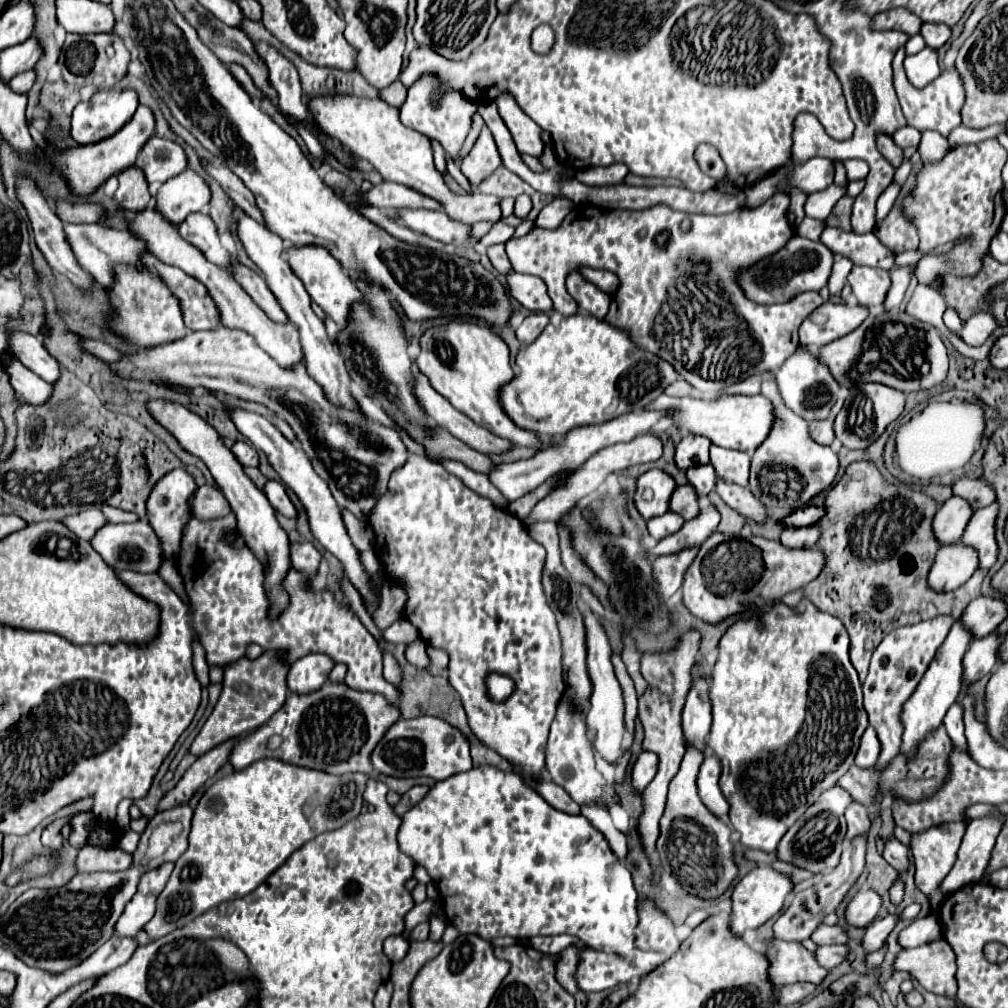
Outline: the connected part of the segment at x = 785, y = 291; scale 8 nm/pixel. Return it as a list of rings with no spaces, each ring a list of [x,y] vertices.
[[[796,235],[776,255],[762,259],[754,267],[750,267],[750,271],[744,271],[740,275],[740,285],[748,295],[748,299],[756,303],[762,305],[784,303],[804,291],[820,291],[828,283],[832,265],[834,265],[834,255],[832,251],[828,251],[828,247]]]

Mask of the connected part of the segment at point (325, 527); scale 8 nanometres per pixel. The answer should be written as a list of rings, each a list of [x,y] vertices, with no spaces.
[[[234,409],[234,411],[230,411],[230,417],[232,417],[234,425],[238,427],[238,431],[240,431],[242,435],[246,435],[246,437],[252,441],[252,445],[254,445],[256,449],[262,449],[262,451],[268,455],[270,465],[276,469],[276,473],[282,477],[282,481],[284,481],[284,483],[298,495],[298,499],[302,501],[302,505],[304,505],[304,509],[306,509],[306,513],[308,513],[308,523],[310,523],[312,535],[322,543],[322,547],[326,547],[330,553],[334,553],[334,555],[342,561],[344,573],[348,575],[348,579],[352,581],[352,585],[364,595],[366,605],[368,605],[370,609],[374,609],[374,607],[378,605],[378,597],[376,597],[376,595],[370,591],[370,587],[368,587],[368,577],[366,577],[366,573],[364,573],[364,569],[362,569],[362,565],[360,565],[360,561],[358,561],[358,551],[356,551],[356,547],[352,545],[352,541],[350,541],[350,537],[348,537],[348,533],[346,533],[346,527],[344,527],[344,523],[342,523],[340,507],[338,507],[338,503],[334,501],[332,493],[328,491],[328,485],[316,475],[316,471],[314,471],[310,459],[304,455],[304,451],[300,451],[298,447],[294,447],[268,419],[256,415],[256,413],[244,411],[244,409]]]

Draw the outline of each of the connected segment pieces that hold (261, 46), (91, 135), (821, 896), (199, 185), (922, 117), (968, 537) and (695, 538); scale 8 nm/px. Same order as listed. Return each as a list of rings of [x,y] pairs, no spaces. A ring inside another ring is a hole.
[[[258,43],[256,53],[268,65],[270,81],[276,87],[278,104],[283,116],[295,122],[293,126],[304,140],[309,153],[317,159],[324,158],[323,147],[310,129],[304,125],[307,120],[306,103],[304,103],[304,93],[300,89],[296,67],[266,43]]]
[[[132,89],[96,91],[88,101],[82,101],[74,107],[70,135],[78,145],[88,145],[88,143],[98,143],[100,139],[108,139],[108,135],[114,135],[116,131],[120,131],[120,127],[124,127],[132,119],[136,107],[138,107],[138,99]]]
[[[858,837],[850,843],[844,843],[842,859],[838,867],[834,867],[830,873],[822,875],[810,889],[800,891],[794,895],[794,901],[790,907],[776,919],[774,923],[774,937],[782,941],[804,941],[812,937],[812,931],[822,925],[824,917],[830,913],[836,913],[840,903],[844,901],[846,893],[852,889],[852,885],[858,881],[858,877],[864,871],[864,855],[866,855],[866,837]]]
[[[184,171],[160,185],[154,193],[154,209],[178,227],[190,213],[209,213],[210,189],[200,175]]]
[[[902,46],[893,59],[892,67],[894,87],[896,87],[896,93],[898,93],[902,109],[918,109],[918,111],[904,111],[904,117],[906,117],[908,125],[912,125],[912,127],[916,127],[920,131],[932,129],[932,131],[938,131],[944,137],[948,137],[948,133],[954,127],[960,125],[960,109],[964,105],[964,85],[960,83],[960,73],[952,65],[952,67],[944,69],[938,79],[928,83],[928,87],[918,89],[918,87],[912,87],[908,83],[908,77],[904,75],[903,61],[905,57],[905,46]]]
[[[996,503],[974,511],[960,539],[960,543],[964,543],[966,547],[972,547],[978,551],[978,569],[990,569],[998,557],[998,545],[994,539],[996,513],[998,513]]]
[[[704,503],[702,509],[700,509],[700,515],[696,515],[696,519],[686,521],[682,525],[682,529],[676,531],[674,535],[668,535],[666,539],[662,539],[650,551],[650,557],[676,553],[680,549],[700,545],[700,543],[704,543],[704,539],[708,539],[708,535],[712,535],[712,531],[718,527],[718,523],[720,523],[718,509],[712,503]]]

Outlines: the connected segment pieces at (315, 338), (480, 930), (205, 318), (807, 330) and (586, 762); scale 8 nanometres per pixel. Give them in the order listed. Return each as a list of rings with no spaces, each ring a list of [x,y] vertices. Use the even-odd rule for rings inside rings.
[[[230,205],[230,207],[232,207],[232,211],[238,213],[238,237],[244,245],[248,257],[268,277],[272,293],[278,297],[278,303],[288,313],[288,319],[296,325],[298,333],[300,333],[300,343],[302,343],[302,349],[304,349],[306,369],[308,369],[310,377],[316,383],[320,383],[320,387],[324,387],[324,395],[328,395],[330,403],[336,403],[336,407],[344,407],[348,411],[360,411],[360,405],[358,405],[358,401],[354,399],[354,395],[350,391],[352,379],[348,375],[348,369],[344,367],[344,359],[340,359],[340,353],[328,341],[324,323],[314,315],[314,311],[310,307],[310,295],[304,291],[304,285],[300,283],[300,279],[296,279],[294,271],[288,267],[288,259],[284,259],[284,253],[282,253],[284,251],[284,241],[278,235],[272,235],[272,231],[268,231],[264,225],[256,223],[250,215],[246,215],[236,205]]]
[[[478,765],[478,767],[472,767],[470,771],[456,773],[448,779],[436,781],[434,787],[430,787],[430,791],[426,793],[426,797],[420,803],[416,803],[416,807],[410,807],[408,813],[402,815],[402,823],[398,829],[398,845],[402,853],[412,857],[416,865],[422,865],[428,871],[428,875],[436,883],[438,893],[442,897],[442,907],[448,923],[452,923],[464,935],[474,933],[486,941],[492,941],[496,937],[506,937],[506,935],[518,937],[518,939],[530,939],[534,935],[568,933],[578,937],[580,943],[586,947],[592,947],[596,951],[612,951],[616,955],[622,955],[624,945],[632,945],[636,939],[634,931],[638,927],[638,909],[636,909],[638,895],[632,885],[630,871],[624,867],[620,859],[616,859],[616,855],[612,855],[612,849],[608,847],[608,841],[604,841],[604,835],[600,835],[600,831],[596,831],[596,827],[584,815],[568,815],[564,811],[556,811],[516,771],[502,771],[494,765]]]
[[[160,265],[158,273],[176,295],[186,327],[192,331],[212,329],[212,323],[218,317],[218,309],[210,299],[206,287],[194,277],[170,265]]]
[[[828,301],[804,319],[798,331],[800,343],[818,349],[854,331],[868,317],[868,313],[870,311],[864,305],[850,307],[844,303]]]
[[[562,701],[558,705],[558,713],[556,713],[552,727],[550,727],[550,737],[548,737],[548,747],[546,747],[546,767],[550,771],[552,781],[558,783],[560,787],[564,787],[568,791],[568,795],[580,805],[584,805],[584,803],[610,805],[610,803],[618,801],[618,797],[614,795],[612,789],[610,789],[610,799],[604,797],[602,789],[608,785],[608,781],[602,777],[602,773],[594,765],[594,753],[592,753],[590,743],[586,741],[584,715],[582,713],[570,713],[566,701]]]

